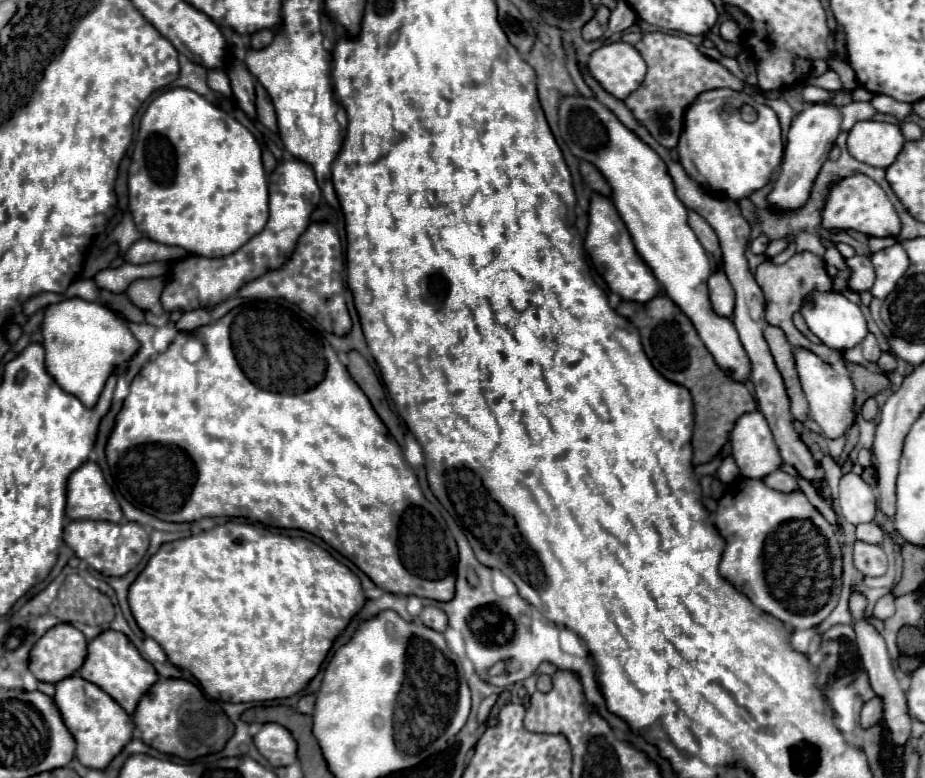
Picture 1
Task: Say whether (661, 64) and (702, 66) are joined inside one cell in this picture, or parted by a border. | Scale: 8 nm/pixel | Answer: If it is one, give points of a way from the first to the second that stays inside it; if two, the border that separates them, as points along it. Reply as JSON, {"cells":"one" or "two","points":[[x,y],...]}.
{"cells":"one","points":[[673,57]]}

